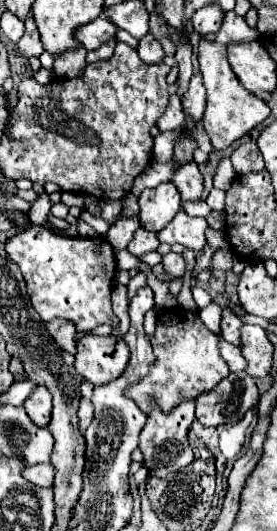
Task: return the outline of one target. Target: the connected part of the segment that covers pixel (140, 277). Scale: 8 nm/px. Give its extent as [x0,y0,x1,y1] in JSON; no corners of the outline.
[127,272,147,300]

